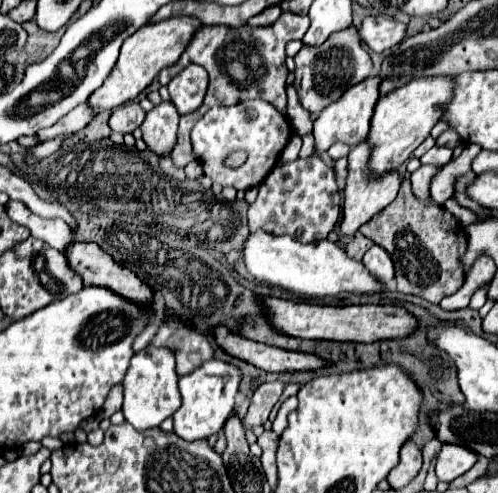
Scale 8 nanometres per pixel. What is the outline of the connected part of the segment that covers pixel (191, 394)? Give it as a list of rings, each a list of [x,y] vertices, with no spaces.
[[[211,358],[191,374],[181,376],[179,392],[181,392],[183,404],[173,414],[175,432],[187,442],[193,442],[197,438],[209,438],[211,434],[219,432],[235,408],[235,394],[237,394],[239,382],[241,382],[241,368],[229,362],[223,362],[219,358]]]

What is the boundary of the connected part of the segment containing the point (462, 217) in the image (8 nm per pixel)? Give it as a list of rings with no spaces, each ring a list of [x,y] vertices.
[[[451,196],[445,204],[443,204],[443,208],[445,210],[449,210],[455,218],[457,218],[457,222],[463,226],[463,228],[467,228],[469,224],[475,224],[475,222],[479,222],[479,216],[477,216],[477,212],[473,212],[473,210],[469,210],[469,208],[465,208],[465,206],[461,206],[459,202],[457,202],[457,198],[455,196]]]

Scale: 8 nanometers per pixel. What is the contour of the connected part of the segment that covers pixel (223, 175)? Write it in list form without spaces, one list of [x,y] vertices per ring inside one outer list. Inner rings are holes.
[[[263,98],[239,102],[229,108],[209,108],[207,114],[193,126],[191,130],[191,144],[193,152],[197,154],[199,162],[203,164],[205,176],[221,186],[233,186],[235,190],[249,190],[259,186],[265,176],[277,166],[285,146],[293,138],[293,126],[289,118],[279,112],[271,102]],[[231,152],[247,152],[247,160],[239,168],[231,168],[225,164]]]

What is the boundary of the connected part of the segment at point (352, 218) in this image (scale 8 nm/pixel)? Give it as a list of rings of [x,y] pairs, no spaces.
[[[363,142],[353,146],[349,152],[349,166],[347,166],[347,184],[343,190],[343,220],[339,224],[339,230],[343,236],[353,236],[367,220],[371,220],[377,212],[381,212],[387,204],[391,204],[399,192],[399,184],[401,178],[397,176],[397,172],[389,172],[381,178],[373,178],[373,174],[369,174],[367,170],[367,160],[369,160],[369,146],[365,146]]]

